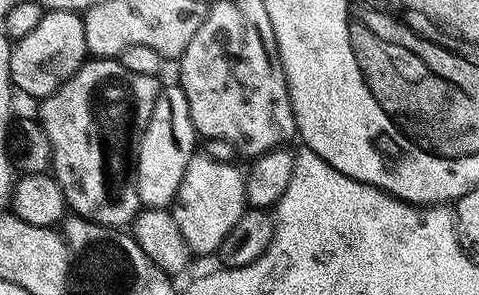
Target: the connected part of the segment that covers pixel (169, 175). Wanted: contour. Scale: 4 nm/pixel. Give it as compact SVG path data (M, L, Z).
M164 82L155 95L141 141L137 141L135 150L135 193L138 202L166 204L173 189L177 189L179 182L188 174L187 166L191 163L195 147L197 140L189 113L187 90L182 82Z

